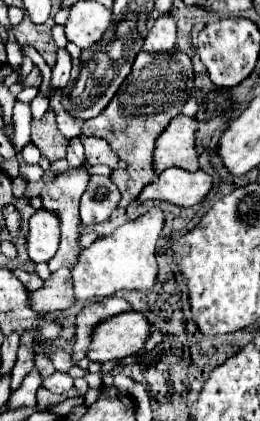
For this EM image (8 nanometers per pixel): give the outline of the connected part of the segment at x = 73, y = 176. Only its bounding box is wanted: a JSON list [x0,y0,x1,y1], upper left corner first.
[40,164,90,270]

